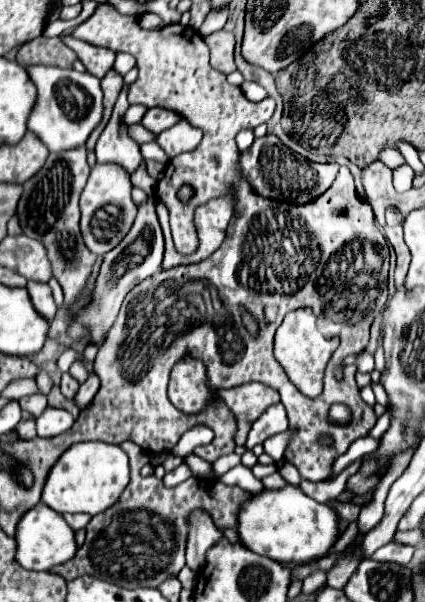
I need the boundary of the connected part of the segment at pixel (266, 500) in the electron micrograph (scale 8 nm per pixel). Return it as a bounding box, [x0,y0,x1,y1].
[237,486,339,564]

